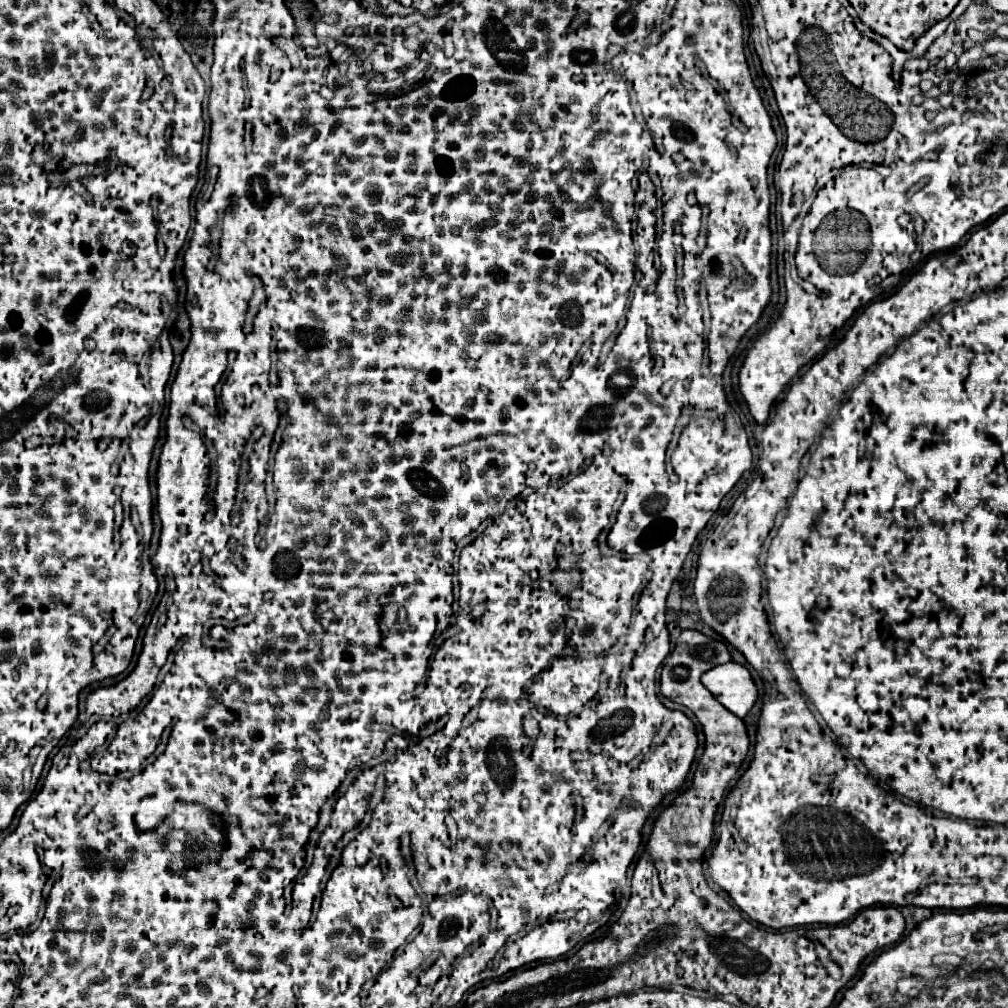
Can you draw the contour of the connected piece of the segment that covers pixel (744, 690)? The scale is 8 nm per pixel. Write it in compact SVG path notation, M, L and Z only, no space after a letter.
M737 662L719 664L701 676L703 686L733 714L745 718L757 700L757 686L749 670Z

